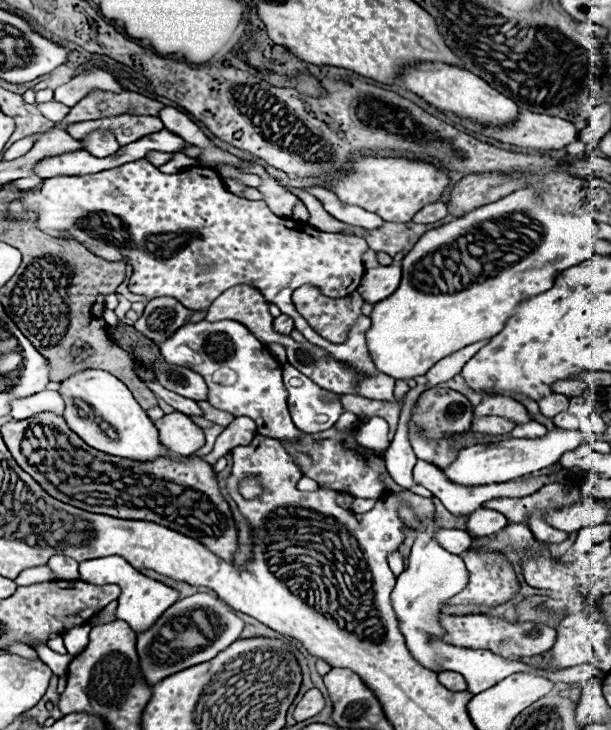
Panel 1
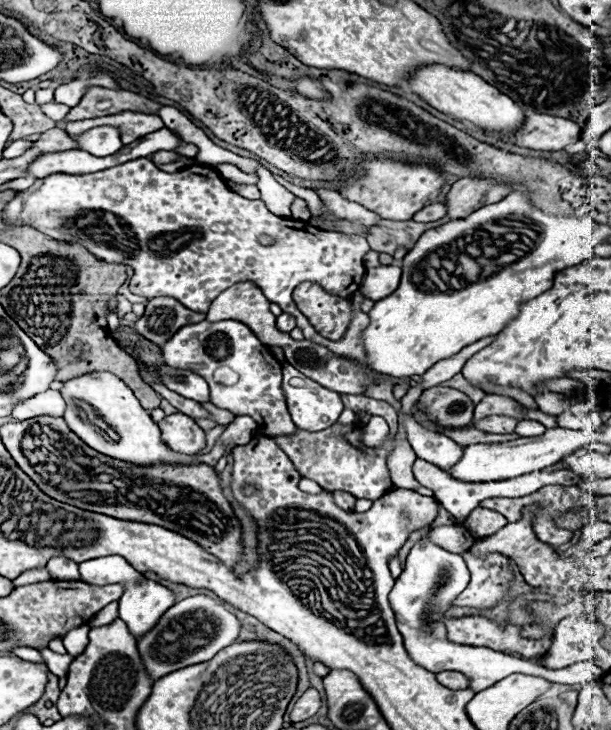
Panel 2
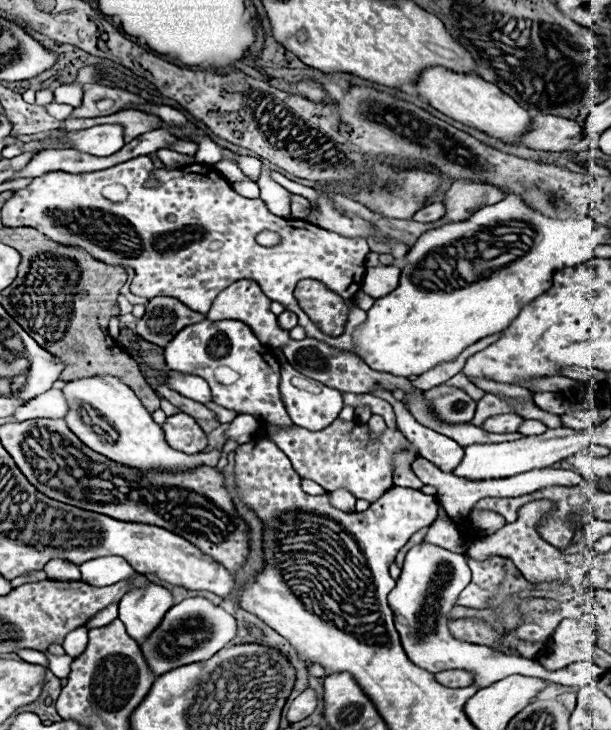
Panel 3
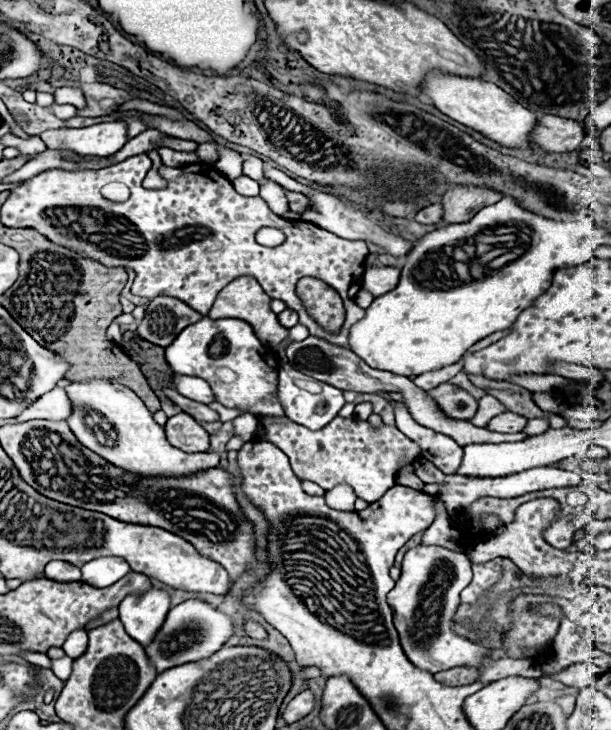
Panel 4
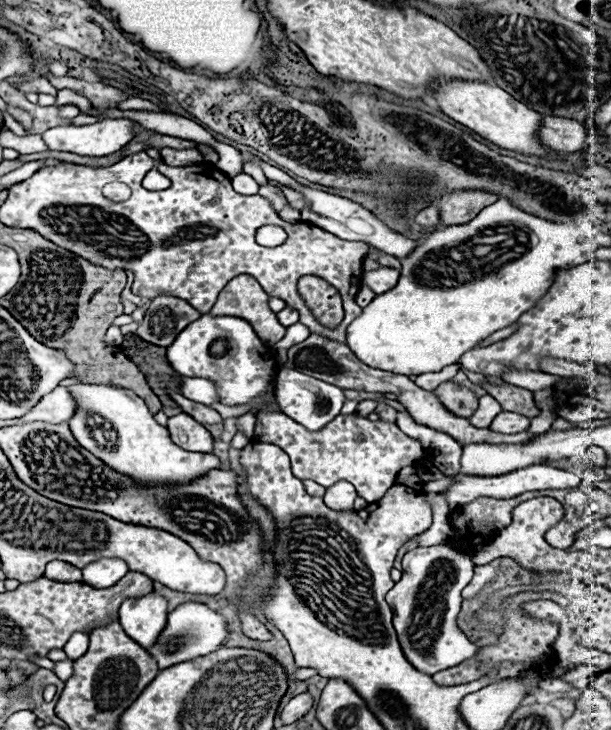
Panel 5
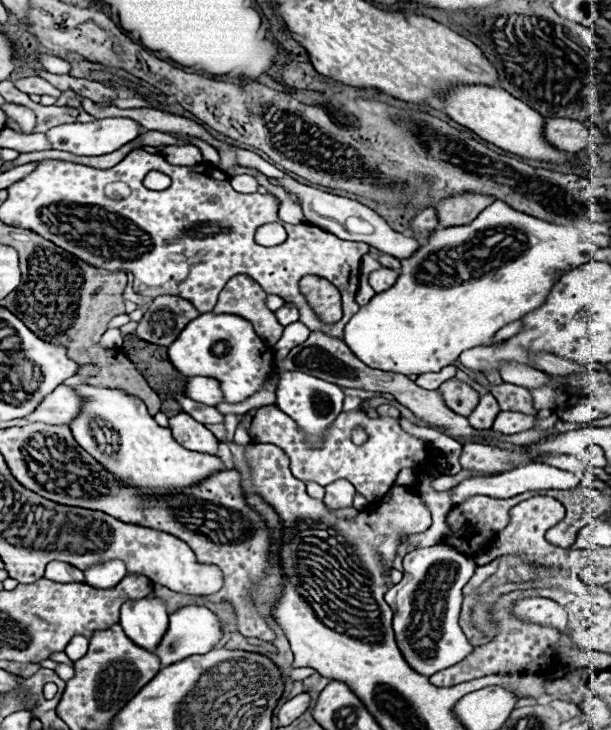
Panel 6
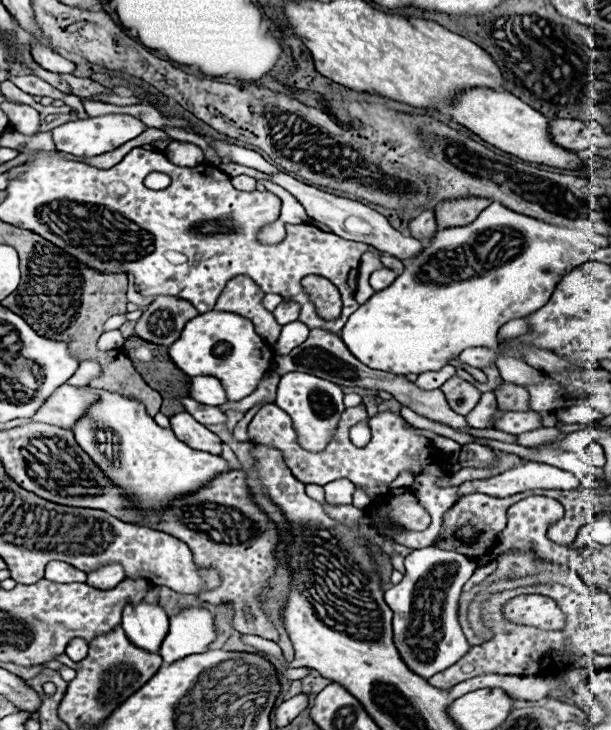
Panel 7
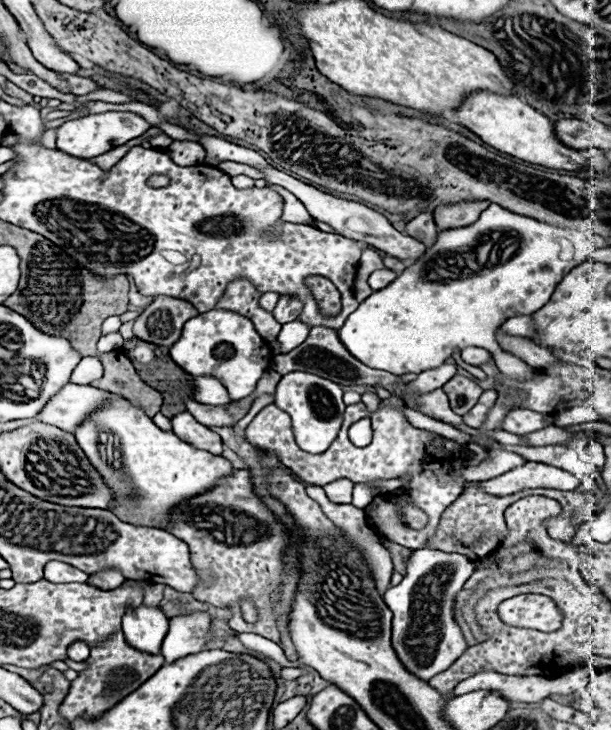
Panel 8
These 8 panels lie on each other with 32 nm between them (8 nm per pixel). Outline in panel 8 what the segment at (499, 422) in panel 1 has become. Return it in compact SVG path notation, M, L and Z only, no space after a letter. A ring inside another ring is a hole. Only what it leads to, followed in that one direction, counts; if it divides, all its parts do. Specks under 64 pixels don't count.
M518 408L518 410L512 410L506 414L504 422L502 422L502 428L506 432L512 432L512 434L530 434L530 432L536 432L536 430L542 430L546 428L546 418L544 414L540 412L534 412L534 410L526 410L526 408Z

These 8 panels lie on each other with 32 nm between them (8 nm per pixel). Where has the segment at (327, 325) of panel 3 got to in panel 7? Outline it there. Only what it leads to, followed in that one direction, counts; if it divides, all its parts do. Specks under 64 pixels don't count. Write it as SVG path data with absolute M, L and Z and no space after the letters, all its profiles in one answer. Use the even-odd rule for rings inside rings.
M306 276L302 280L302 286L314 300L314 306L322 318L338 318L340 316L340 310L342 310L340 292L330 280L326 280L322 276Z

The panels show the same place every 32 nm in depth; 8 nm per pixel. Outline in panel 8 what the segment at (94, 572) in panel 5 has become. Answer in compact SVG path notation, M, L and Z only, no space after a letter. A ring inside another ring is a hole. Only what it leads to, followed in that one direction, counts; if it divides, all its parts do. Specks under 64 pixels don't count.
M110 568L110 570L102 570L100 574L92 574L88 582L92 586L102 590L111 590L117 588L124 582L124 576L118 570Z

